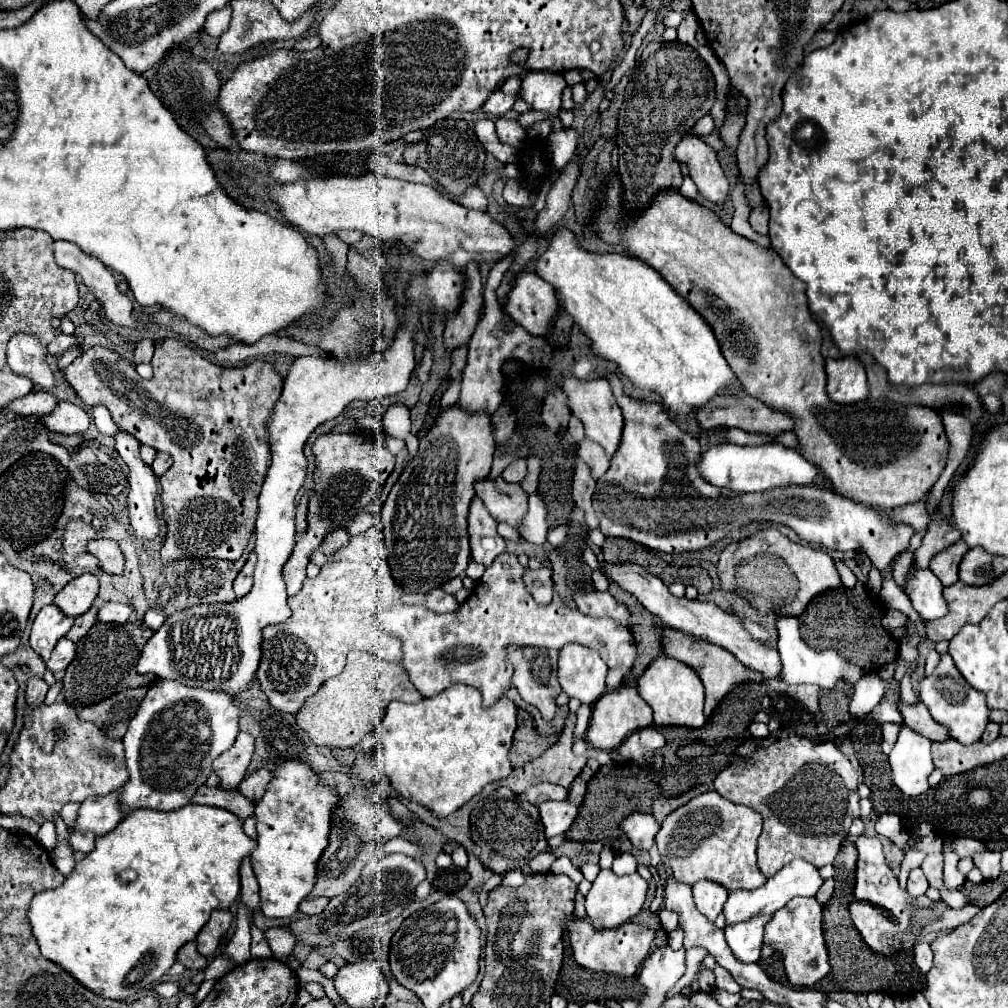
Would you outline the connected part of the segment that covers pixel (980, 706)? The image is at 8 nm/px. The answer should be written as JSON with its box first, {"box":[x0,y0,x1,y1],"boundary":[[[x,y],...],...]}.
{"box":[919,654,989,744],"boundary":[[[943,654],[935,672],[931,676],[923,678],[923,682],[919,684],[919,698],[929,708],[931,716],[949,728],[951,736],[957,742],[961,742],[961,744],[979,742],[979,738],[989,722],[989,708],[985,704],[985,696],[967,684],[967,680],[955,668],[949,654]]]}

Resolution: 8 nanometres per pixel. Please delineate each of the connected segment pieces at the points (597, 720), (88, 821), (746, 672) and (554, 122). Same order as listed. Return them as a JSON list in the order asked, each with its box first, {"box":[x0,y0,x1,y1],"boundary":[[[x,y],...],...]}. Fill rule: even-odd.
[{"box":[587,686,653,750],"boundary":[[[621,686],[617,692],[607,692],[603,694],[597,704],[593,706],[593,718],[587,730],[587,742],[597,748],[597,750],[617,750],[619,744],[631,736],[633,732],[639,732],[643,728],[651,728],[653,724],[653,712],[647,702],[641,700],[639,692],[629,686]]]},{"box":[67,790,121,836],"boundary":[[[119,790],[111,792],[109,796],[87,798],[79,808],[75,826],[67,828],[69,834],[73,832],[93,832],[95,836],[109,834],[121,822],[121,812],[117,802],[119,802]]]},{"box":[663,628,763,718],"boundary":[[[665,628],[665,632],[663,632],[663,652],[667,656],[691,666],[699,674],[699,678],[701,678],[701,682],[705,686],[705,716],[707,718],[713,714],[713,710],[719,706],[719,702],[725,696],[729,696],[729,690],[735,690],[735,688],[739,688],[743,684],[759,684],[763,680],[763,676],[759,672],[743,666],[725,648],[721,648],[717,644],[711,644],[707,640],[697,640],[697,638],[689,636],[689,634],[683,634],[679,630]]]},{"box":[521,72,567,132],"boundary":[[[529,72],[521,84],[521,98],[531,106],[531,110],[539,110],[547,114],[553,132],[563,130],[563,122],[559,118],[561,110],[561,94],[567,88],[563,74],[559,72]]]}]

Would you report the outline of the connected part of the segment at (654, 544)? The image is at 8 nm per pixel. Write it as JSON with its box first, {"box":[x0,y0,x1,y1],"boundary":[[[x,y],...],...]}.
{"box":[593,376,913,572],"boundary":[[[607,376],[611,382],[613,394],[617,398],[619,408],[623,410],[625,428],[621,446],[611,462],[611,468],[597,480],[595,494],[593,494],[593,510],[599,518],[599,530],[605,536],[619,536],[629,538],[633,542],[639,542],[643,546],[649,546],[659,552],[685,552],[685,550],[701,550],[711,548],[717,542],[729,538],[739,528],[747,526],[749,522],[775,522],[789,526],[795,530],[795,534],[809,544],[823,546],[827,550],[863,550],[871,558],[871,562],[883,572],[887,564],[909,546],[909,538],[913,536],[913,530],[907,526],[891,528],[885,524],[873,508],[867,508],[863,504],[857,504],[849,498],[843,498],[839,494],[833,494],[829,488],[799,488],[799,486],[787,486],[787,488],[769,488],[765,492],[731,492],[717,488],[709,482],[705,482],[697,470],[697,458],[701,444],[697,438],[683,432],[665,412],[665,408],[659,402],[639,402],[631,400],[623,394],[621,380],[617,376]]]}

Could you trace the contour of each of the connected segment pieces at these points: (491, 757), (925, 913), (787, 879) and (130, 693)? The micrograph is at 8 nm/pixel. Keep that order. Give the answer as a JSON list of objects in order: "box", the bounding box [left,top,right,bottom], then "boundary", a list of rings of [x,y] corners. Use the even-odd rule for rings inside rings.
[{"box":[373,686,519,816],"boundary":[[[451,686],[433,698],[423,698],[417,704],[391,702],[377,724],[373,738],[377,742],[377,764],[391,780],[391,786],[409,800],[421,802],[437,816],[447,816],[467,804],[473,796],[477,796],[487,784],[503,780],[513,768],[509,764],[507,752],[511,748],[513,732],[517,728],[517,712],[519,706],[501,696],[491,708],[483,706],[483,698],[477,688],[469,686]]]},{"box":[855,836,981,934],"boundary":[[[859,836],[855,842],[857,850],[859,850],[859,860],[857,860],[857,874],[855,874],[855,898],[875,904],[881,910],[887,910],[893,914],[893,918],[901,924],[913,924],[913,926],[925,926],[925,934],[929,932],[949,932],[965,922],[969,922],[981,908],[967,904],[963,910],[953,910],[949,908],[943,900],[941,902],[933,902],[927,896],[911,896],[909,892],[903,892],[899,888],[899,882],[895,878],[895,874],[889,870],[883,850],[881,850],[881,842],[877,838],[869,838],[869,836]]]},{"box":[725,860,823,926],"boundary":[[[793,860],[791,864],[787,864],[787,868],[781,868],[779,874],[769,878],[763,888],[731,892],[725,902],[725,924],[731,926],[731,924],[739,924],[743,920],[751,920],[755,916],[773,914],[795,896],[815,896],[821,886],[823,886],[823,878],[819,876],[819,868],[815,868],[813,864],[807,864],[805,860]]]},{"box":[77,686,149,740],"boundary":[[[139,686],[139,688],[119,692],[99,704],[83,708],[77,716],[81,720],[87,720],[99,726],[107,738],[121,740],[123,734],[127,732],[131,718],[135,716],[139,708],[139,702],[145,698],[147,690],[149,690],[147,686]]]}]

